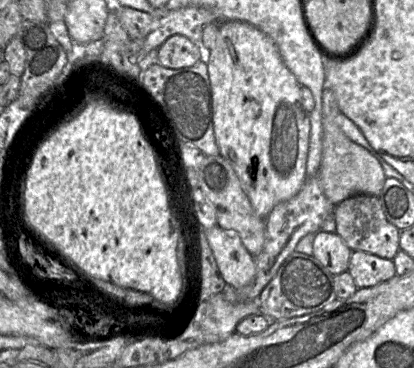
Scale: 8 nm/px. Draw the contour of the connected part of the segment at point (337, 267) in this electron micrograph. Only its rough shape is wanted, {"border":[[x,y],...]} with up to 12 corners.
{"border":[[319,230],[312,255],[334,276],[351,253],[334,232]]}

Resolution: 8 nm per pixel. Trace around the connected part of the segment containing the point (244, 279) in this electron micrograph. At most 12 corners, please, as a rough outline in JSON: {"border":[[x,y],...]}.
{"border":[[205,234],[226,284],[248,285],[256,265],[240,237]]}

